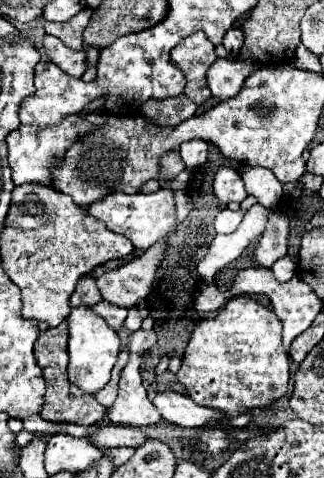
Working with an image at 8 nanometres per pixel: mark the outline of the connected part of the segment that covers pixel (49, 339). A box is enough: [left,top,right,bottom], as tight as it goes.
[35,321,107,425]

